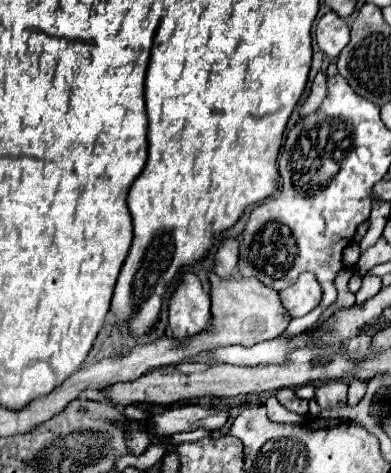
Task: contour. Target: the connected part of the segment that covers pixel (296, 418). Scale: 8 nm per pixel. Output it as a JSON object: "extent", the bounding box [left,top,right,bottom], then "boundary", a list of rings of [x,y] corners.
{"extent":[266,396,305,424],"boundary":[[[270,396],[266,400],[266,408],[268,408],[268,418],[272,418],[274,422],[290,422],[290,424],[303,424],[305,422],[304,416],[288,412],[274,396]]]}

